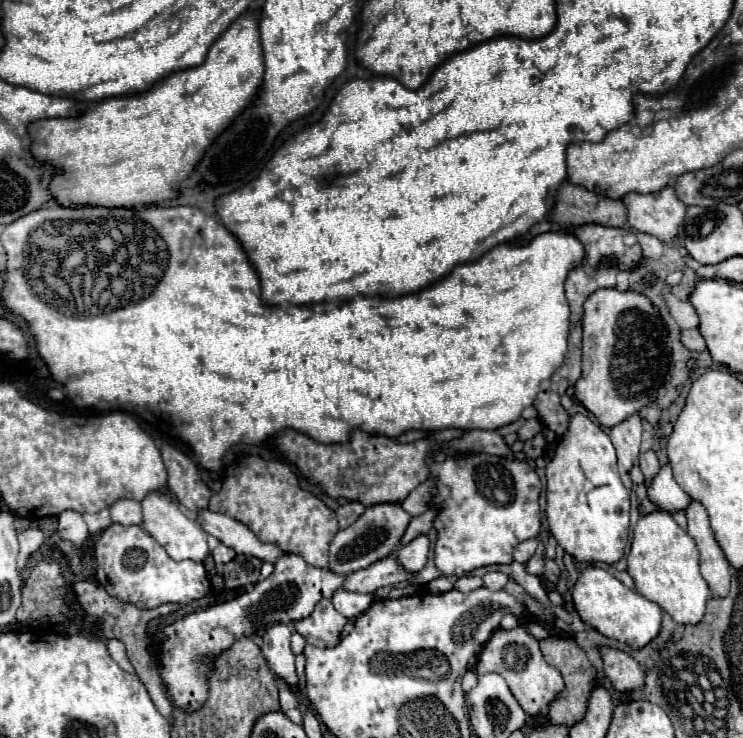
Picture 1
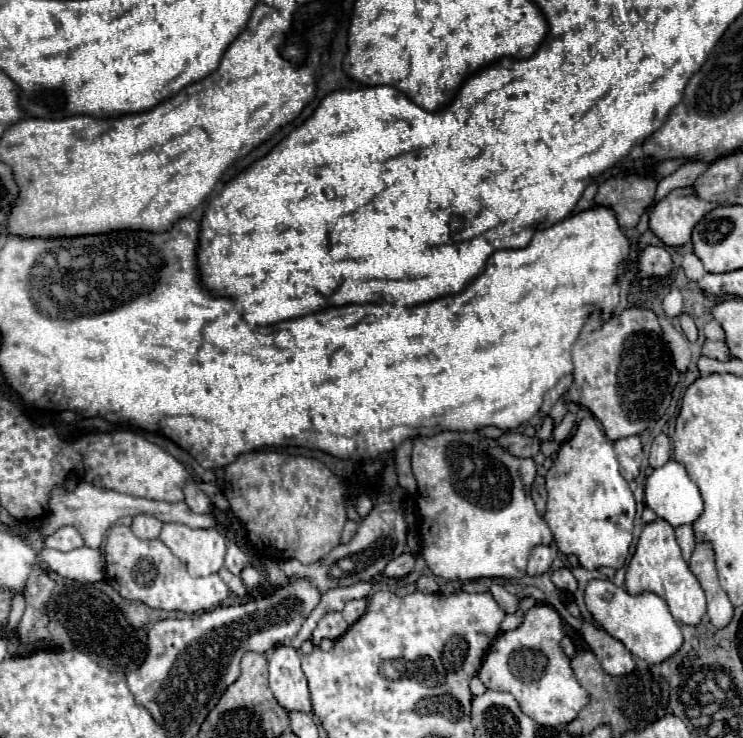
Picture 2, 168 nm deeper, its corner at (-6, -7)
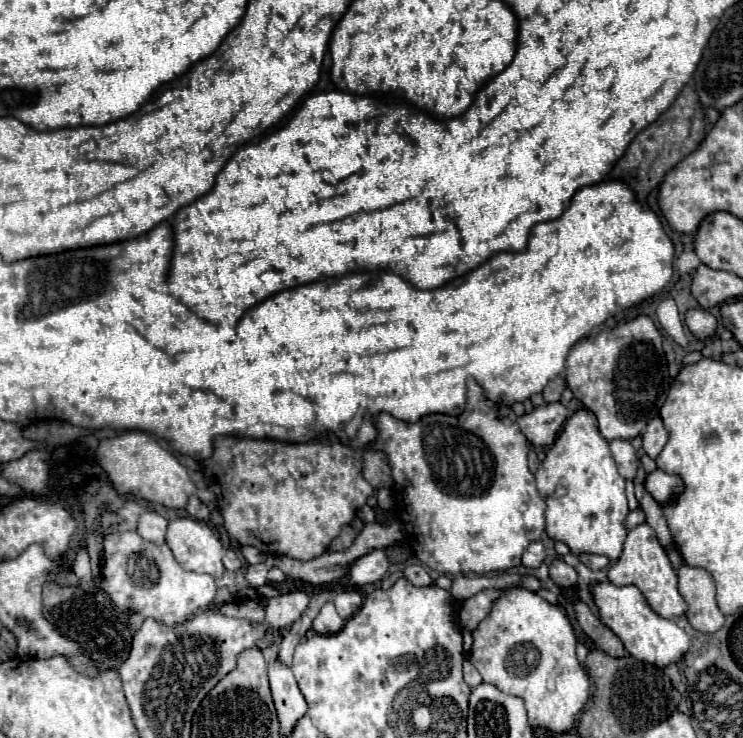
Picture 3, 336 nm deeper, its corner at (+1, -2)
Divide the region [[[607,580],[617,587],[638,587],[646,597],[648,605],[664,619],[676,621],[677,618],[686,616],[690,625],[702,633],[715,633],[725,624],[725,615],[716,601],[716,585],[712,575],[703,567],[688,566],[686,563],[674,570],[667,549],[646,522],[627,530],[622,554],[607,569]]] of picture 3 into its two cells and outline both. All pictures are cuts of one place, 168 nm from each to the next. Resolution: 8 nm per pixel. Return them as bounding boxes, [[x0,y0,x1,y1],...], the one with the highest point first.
[[607,523,688,620],[677,564,725,633]]

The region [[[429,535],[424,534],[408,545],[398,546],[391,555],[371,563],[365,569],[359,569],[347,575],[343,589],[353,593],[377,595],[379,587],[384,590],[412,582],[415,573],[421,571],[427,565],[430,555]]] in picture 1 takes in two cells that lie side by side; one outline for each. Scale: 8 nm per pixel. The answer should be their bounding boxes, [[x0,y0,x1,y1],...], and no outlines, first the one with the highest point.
[[394,535,430,574],[343,553,412,595]]

